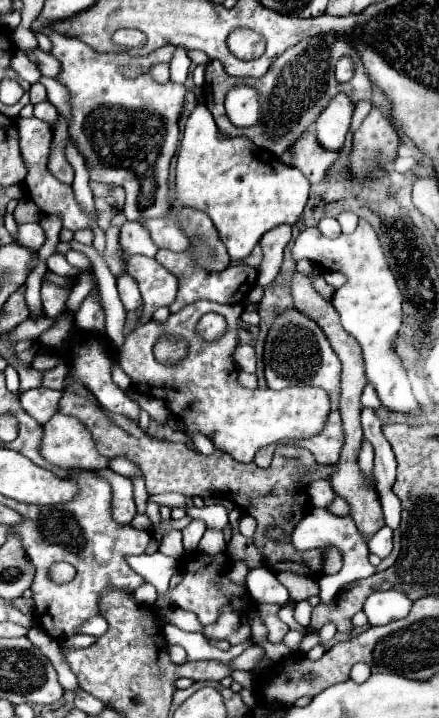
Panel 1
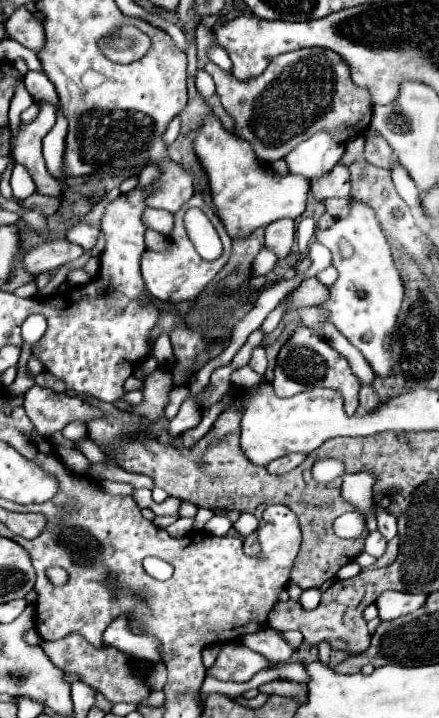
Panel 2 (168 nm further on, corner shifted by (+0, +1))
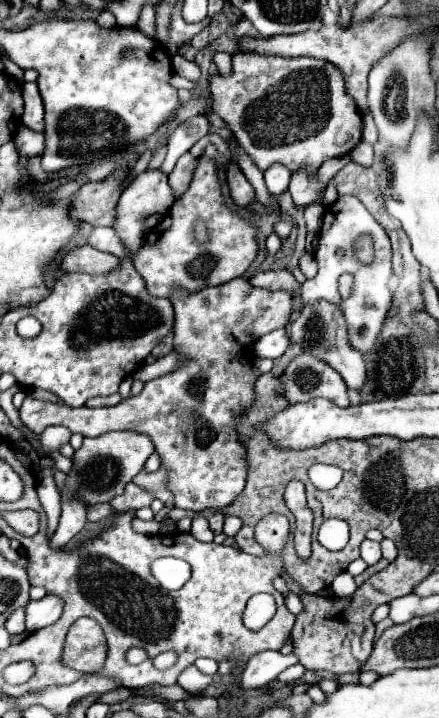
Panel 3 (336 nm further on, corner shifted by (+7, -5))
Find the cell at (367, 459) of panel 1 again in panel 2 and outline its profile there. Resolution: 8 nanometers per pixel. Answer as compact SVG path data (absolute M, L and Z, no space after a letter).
M369 471L347 475L343 477L343 485L341 485L341 497L365 517L370 532L378 529L375 513L371 507L373 505L373 485L375 485L375 477Z

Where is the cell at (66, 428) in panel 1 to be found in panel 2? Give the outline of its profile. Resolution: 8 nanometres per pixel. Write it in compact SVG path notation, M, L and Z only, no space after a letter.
M71 421L69 425L63 427L61 433L63 433L65 439L69 439L69 441L73 441L73 443L79 443L79 441L83 441L83 439L87 437L85 423L81 423L81 421Z

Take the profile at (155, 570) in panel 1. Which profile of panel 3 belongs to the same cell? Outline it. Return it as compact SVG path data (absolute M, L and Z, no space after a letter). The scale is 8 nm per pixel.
M162 557L152 563L152 575L164 589L180 589L190 579L190 565L176 557Z

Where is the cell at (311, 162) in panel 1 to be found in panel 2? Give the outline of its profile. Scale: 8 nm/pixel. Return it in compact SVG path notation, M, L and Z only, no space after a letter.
M337 163L327 175L317 177L311 181L311 193L315 199L323 201L329 197L349 197L351 181L349 181L349 167L343 163Z

